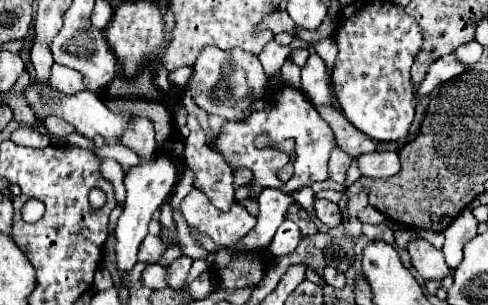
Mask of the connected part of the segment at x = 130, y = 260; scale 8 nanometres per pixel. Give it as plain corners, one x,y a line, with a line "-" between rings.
155,154
149,160
141,160
139,166
131,168
129,174
125,176
125,188
127,188
127,200
125,200
125,208
123,214
117,220
115,226
115,256
117,256
117,274
119,274
119,282
125,286
125,274
133,270
135,262
137,262
137,250
139,244
143,242
143,238
147,236
147,226
149,220
153,216
153,212
167,200
171,188
177,182
177,166
173,164
171,158

